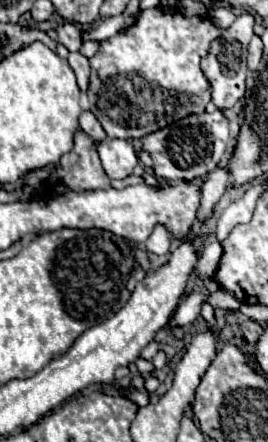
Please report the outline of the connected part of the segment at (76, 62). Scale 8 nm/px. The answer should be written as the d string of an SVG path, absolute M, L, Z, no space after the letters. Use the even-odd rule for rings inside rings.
M74 52L74 54L68 56L68 64L70 64L70 68L74 70L74 74L76 74L76 78L78 78L80 90L86 92L86 88L88 88L88 72L90 72L90 62L88 62L88 58L82 56L82 54L78 54L78 52Z

